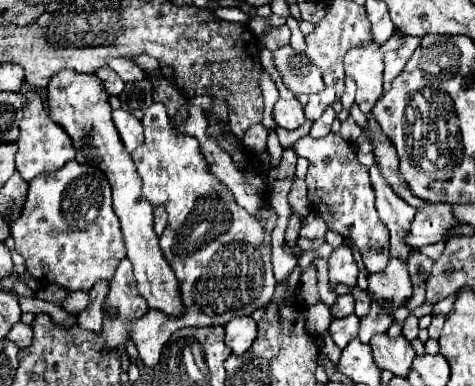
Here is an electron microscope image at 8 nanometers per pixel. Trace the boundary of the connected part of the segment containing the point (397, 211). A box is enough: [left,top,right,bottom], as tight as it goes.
[369,165,417,263]

